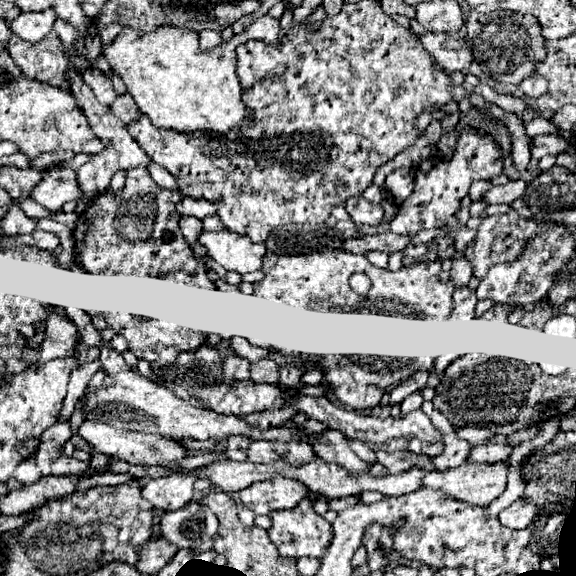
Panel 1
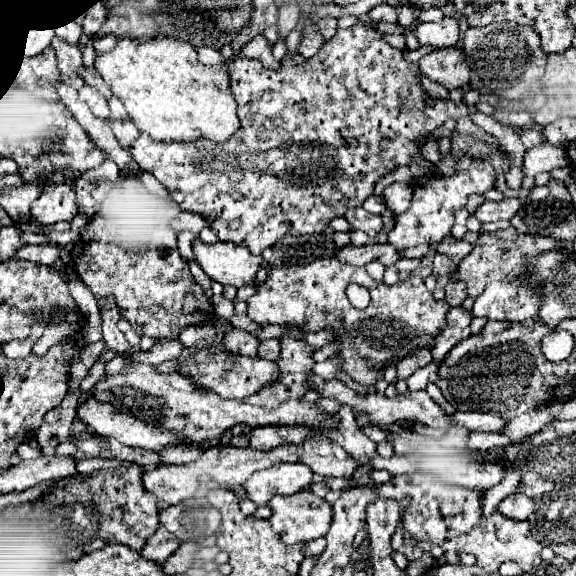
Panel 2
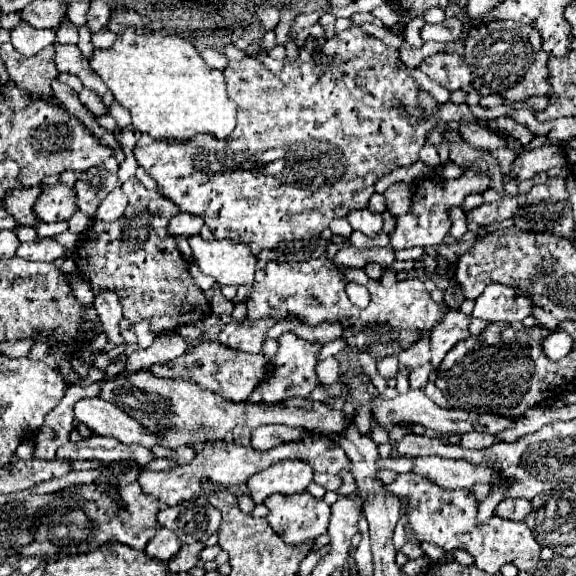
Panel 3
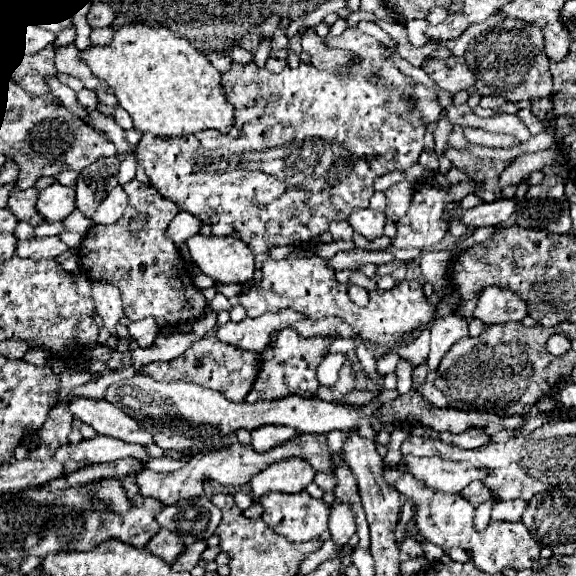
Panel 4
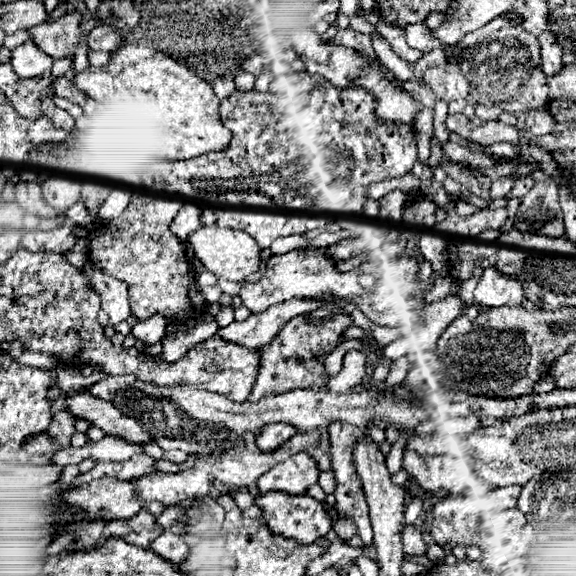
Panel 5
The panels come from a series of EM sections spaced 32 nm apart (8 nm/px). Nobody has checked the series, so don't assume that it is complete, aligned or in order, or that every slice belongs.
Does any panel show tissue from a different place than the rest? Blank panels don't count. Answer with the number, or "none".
none

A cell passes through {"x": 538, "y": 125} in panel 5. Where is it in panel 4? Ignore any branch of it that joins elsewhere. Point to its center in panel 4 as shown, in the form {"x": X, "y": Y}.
{"x": 542, "y": 108}

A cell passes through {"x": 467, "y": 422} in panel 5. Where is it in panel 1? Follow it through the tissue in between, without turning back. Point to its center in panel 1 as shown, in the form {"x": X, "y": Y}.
{"x": 479, "y": 454}

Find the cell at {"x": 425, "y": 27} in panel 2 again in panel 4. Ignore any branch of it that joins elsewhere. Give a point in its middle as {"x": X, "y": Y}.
{"x": 452, "y": 28}

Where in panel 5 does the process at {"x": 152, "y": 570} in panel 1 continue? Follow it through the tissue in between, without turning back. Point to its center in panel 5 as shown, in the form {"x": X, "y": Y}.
{"x": 169, "y": 546}

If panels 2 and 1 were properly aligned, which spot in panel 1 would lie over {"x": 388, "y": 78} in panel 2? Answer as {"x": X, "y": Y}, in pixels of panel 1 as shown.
{"x": 393, "y": 56}

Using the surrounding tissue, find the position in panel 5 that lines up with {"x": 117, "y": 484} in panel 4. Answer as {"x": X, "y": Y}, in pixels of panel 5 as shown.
{"x": 121, "y": 486}

